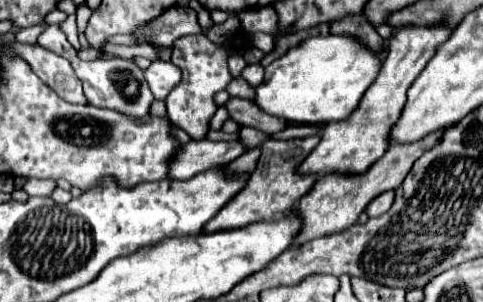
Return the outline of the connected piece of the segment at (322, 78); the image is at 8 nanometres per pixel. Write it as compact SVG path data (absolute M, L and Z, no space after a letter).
M326 35L326 37L308 37L300 45L288 49L282 57L272 61L266 67L266 79L256 87L256 103L270 115L282 117L290 123L328 123L342 121L358 107L358 101L364 97L366 89L378 77L382 69L382 55L370 49L362 39L354 35Z

